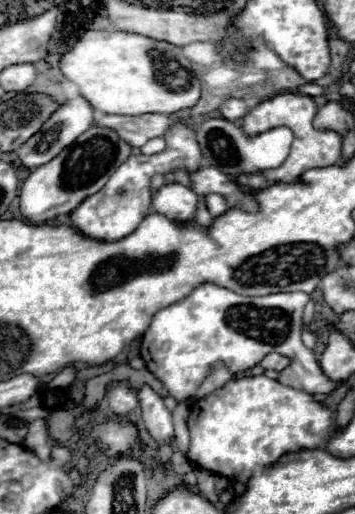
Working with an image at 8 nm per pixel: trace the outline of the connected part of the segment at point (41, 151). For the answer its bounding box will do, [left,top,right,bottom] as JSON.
[19,96,93,168]

